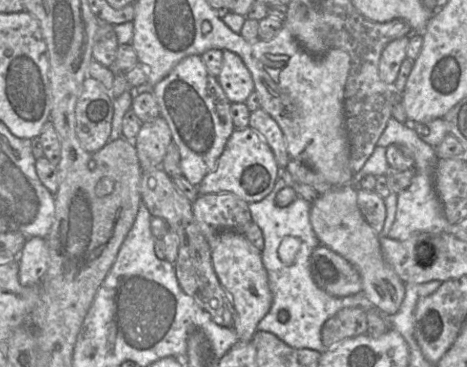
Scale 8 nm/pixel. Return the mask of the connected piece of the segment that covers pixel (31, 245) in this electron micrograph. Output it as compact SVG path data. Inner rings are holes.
M28 237L17 260L20 284L38 285L49 266L49 250L45 238Z

